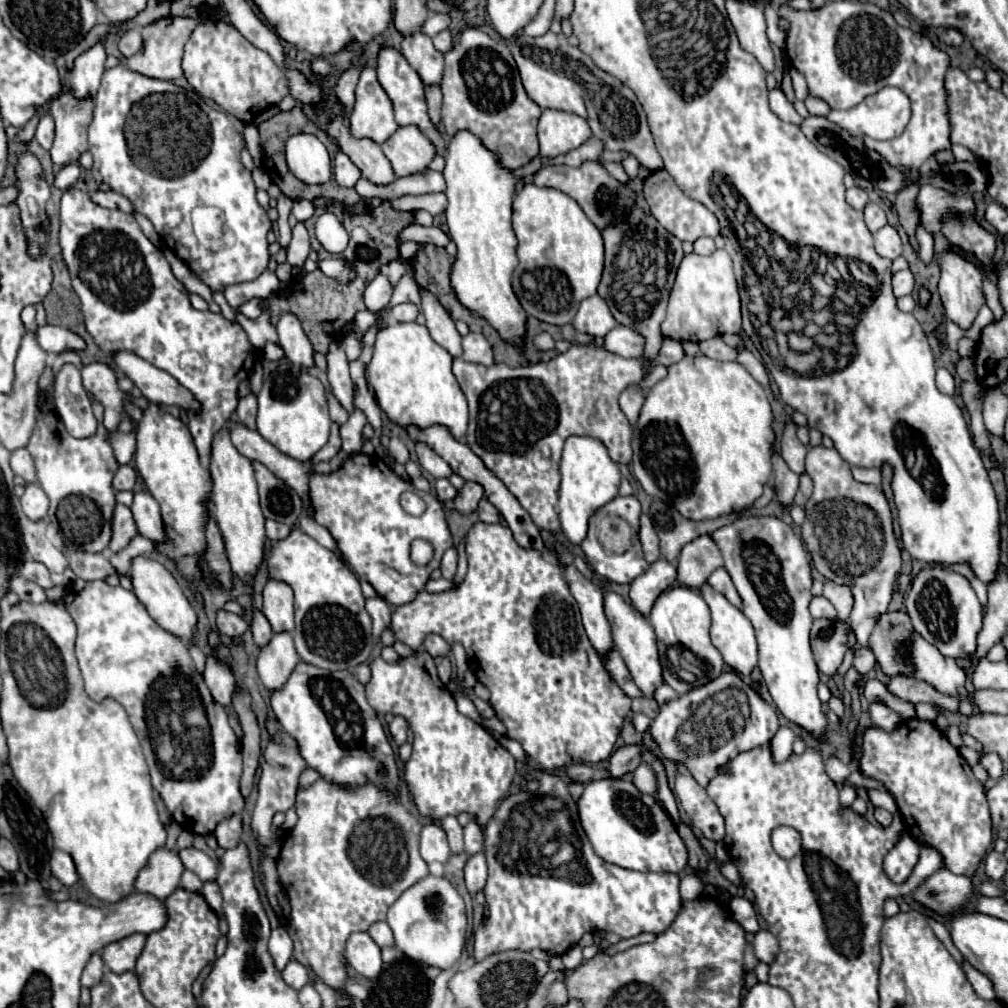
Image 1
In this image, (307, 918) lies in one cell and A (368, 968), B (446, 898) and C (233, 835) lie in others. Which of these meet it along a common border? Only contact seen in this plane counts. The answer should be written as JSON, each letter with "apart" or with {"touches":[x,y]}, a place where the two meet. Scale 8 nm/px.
{"A":{"touches":[346,940]},"B":{"touches":[401,893]},"C":"apart"}

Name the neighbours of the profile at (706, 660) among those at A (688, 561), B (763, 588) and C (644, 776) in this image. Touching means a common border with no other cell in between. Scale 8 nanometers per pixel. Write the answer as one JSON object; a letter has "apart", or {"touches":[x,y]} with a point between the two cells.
{"A":{"touches":[688,586]},"B":"apart","C":"apart"}

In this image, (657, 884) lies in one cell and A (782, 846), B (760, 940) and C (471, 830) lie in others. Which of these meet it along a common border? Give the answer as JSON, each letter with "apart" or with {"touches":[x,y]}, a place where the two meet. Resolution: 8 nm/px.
{"A":"apart","B":"apart","C":{"touches":[482,840]}}

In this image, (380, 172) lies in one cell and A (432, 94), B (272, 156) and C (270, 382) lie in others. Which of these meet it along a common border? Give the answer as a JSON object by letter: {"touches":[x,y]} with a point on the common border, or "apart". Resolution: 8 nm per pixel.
{"A":"apart","B":{"touches":[333,140]},"C":"apart"}

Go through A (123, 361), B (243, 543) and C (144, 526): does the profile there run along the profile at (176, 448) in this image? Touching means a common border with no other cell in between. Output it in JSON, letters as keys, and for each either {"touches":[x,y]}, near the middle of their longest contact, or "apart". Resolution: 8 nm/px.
{"A":{"touches":[155,402]},"B":{"touches":[210,480]},"C":{"touches":[160,514]}}

